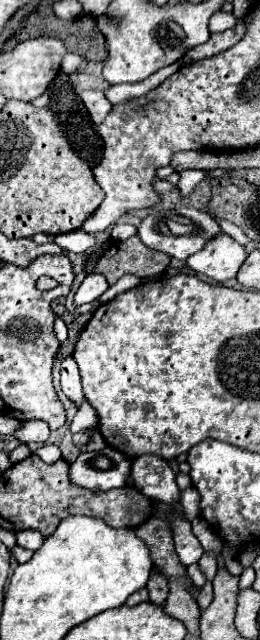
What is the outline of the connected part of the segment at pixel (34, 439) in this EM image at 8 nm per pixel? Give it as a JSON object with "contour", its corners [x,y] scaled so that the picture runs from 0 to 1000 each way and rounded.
{"contour":[[[108,656],[62,675],[62,684],[92,694],[169,694],[185,688],[185,681],[192,681],[192,669],[162,656]]]}

